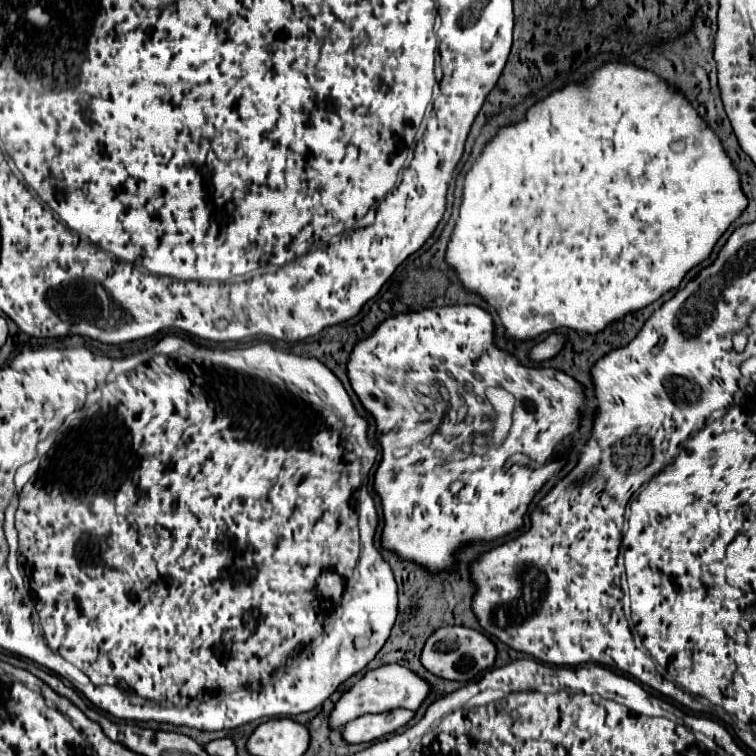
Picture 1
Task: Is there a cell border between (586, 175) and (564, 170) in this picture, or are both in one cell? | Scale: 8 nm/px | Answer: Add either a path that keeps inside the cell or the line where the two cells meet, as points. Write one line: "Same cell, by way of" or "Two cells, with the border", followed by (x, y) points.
Same cell, by way of (575, 175), (565, 168)

